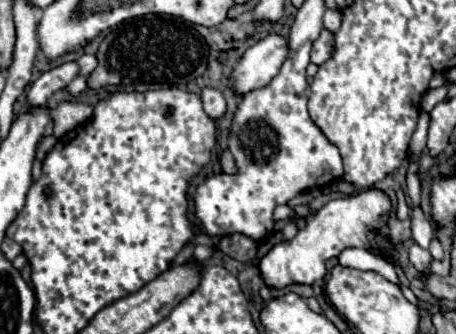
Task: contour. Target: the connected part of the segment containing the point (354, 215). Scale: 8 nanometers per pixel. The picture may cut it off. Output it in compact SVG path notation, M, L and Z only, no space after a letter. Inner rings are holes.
M380 190L360 192L350 198L330 200L292 240L278 242L266 256L260 258L260 278L270 288L286 288L290 284L308 284L326 276L326 260L338 256L346 248L368 248L372 244L388 244L386 220L390 214L390 200Z

